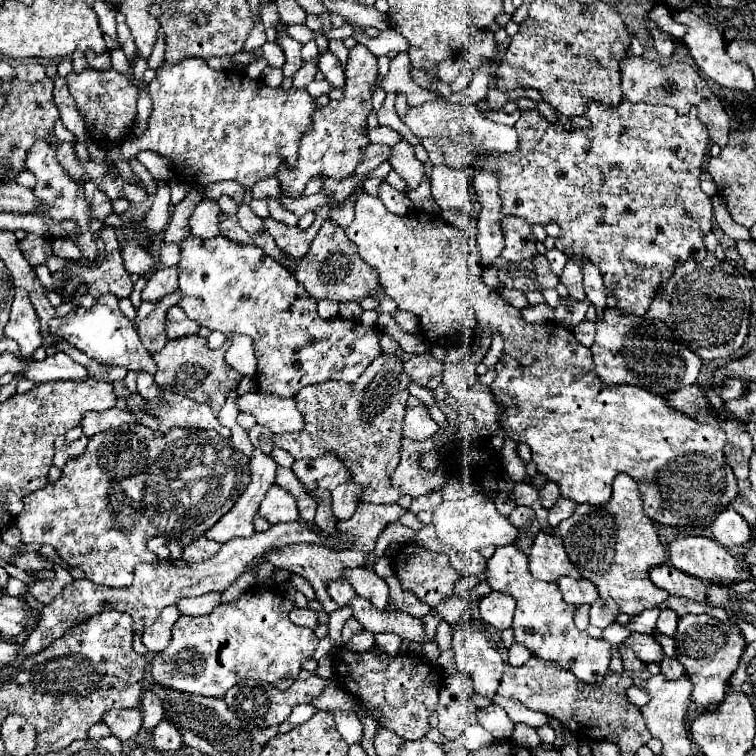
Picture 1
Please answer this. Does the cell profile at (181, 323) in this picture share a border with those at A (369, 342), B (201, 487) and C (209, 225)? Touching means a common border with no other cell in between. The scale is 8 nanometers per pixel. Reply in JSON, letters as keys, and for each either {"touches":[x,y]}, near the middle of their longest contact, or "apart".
{"A":{"touches":[188,316]},"B":"apart","C":"apart"}

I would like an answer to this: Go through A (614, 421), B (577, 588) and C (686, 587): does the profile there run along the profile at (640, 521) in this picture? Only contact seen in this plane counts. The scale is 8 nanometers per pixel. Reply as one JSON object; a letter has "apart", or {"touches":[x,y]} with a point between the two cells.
{"A":{"touches":[611,496]},"B":{"touches":[592,584]},"C":{"touches":[653,582]}}

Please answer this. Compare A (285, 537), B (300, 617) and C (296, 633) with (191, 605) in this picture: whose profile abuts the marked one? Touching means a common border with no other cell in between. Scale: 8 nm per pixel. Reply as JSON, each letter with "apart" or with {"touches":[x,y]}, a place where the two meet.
{"A":{"touches":[197,595]},"B":"apart","C":{"touches":[200,615]}}

